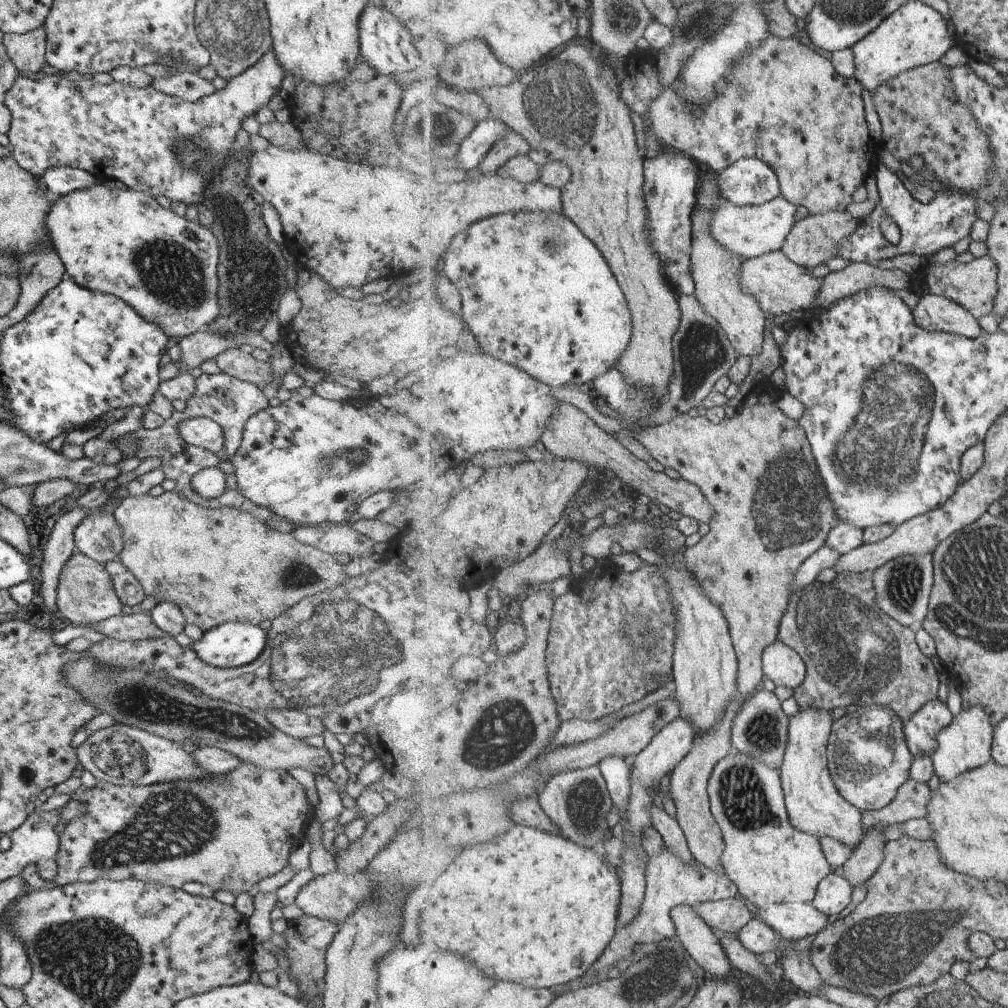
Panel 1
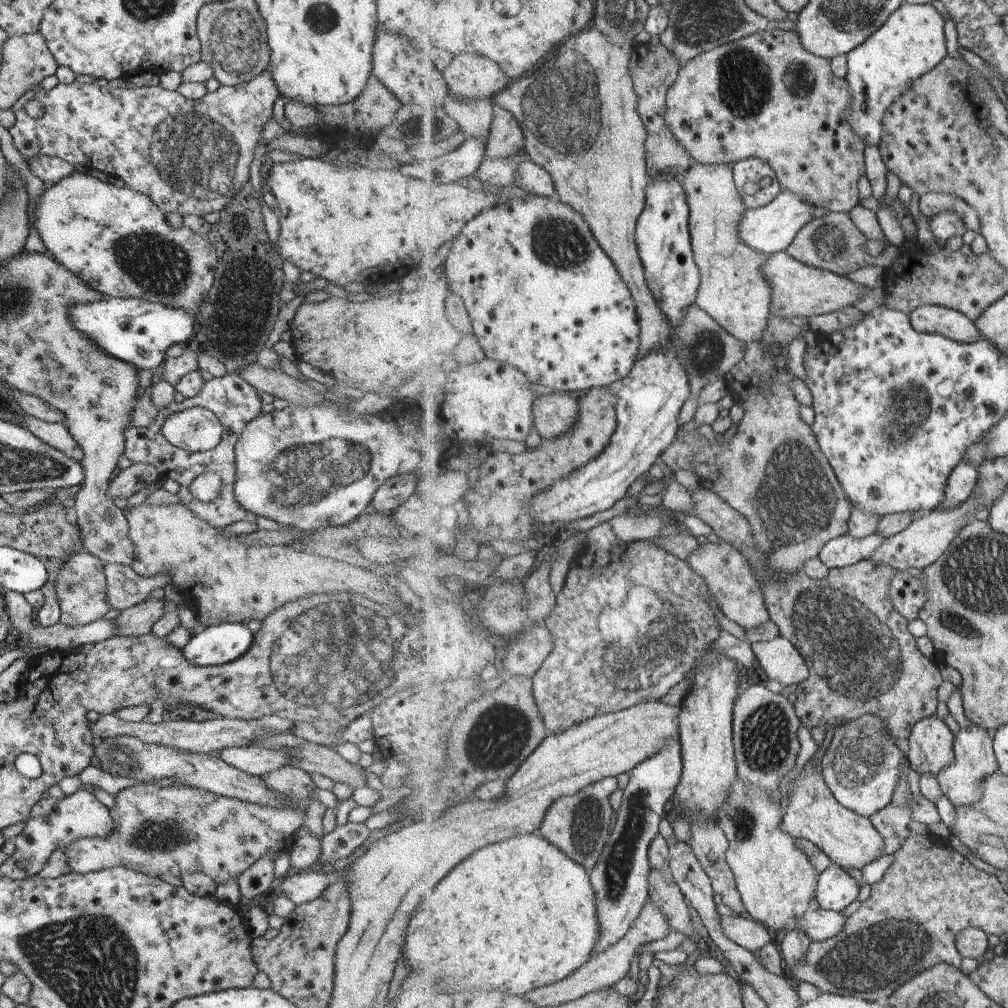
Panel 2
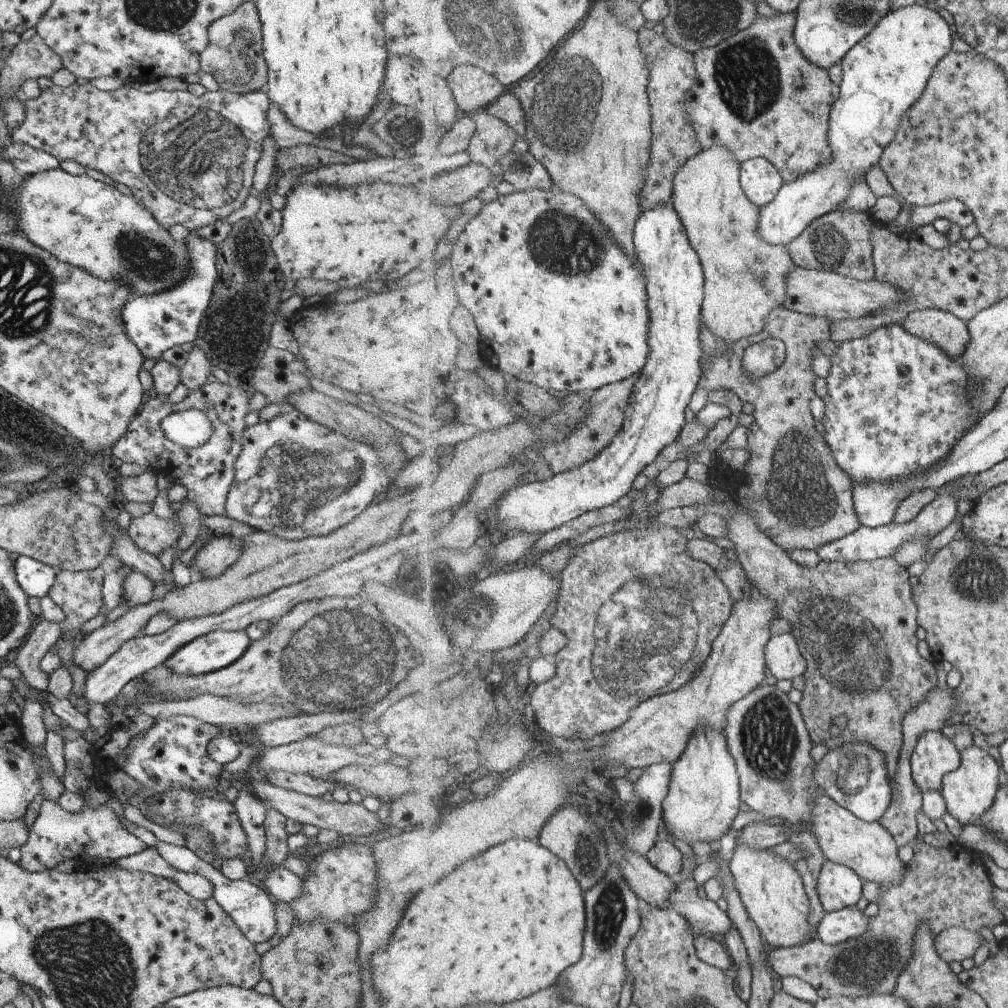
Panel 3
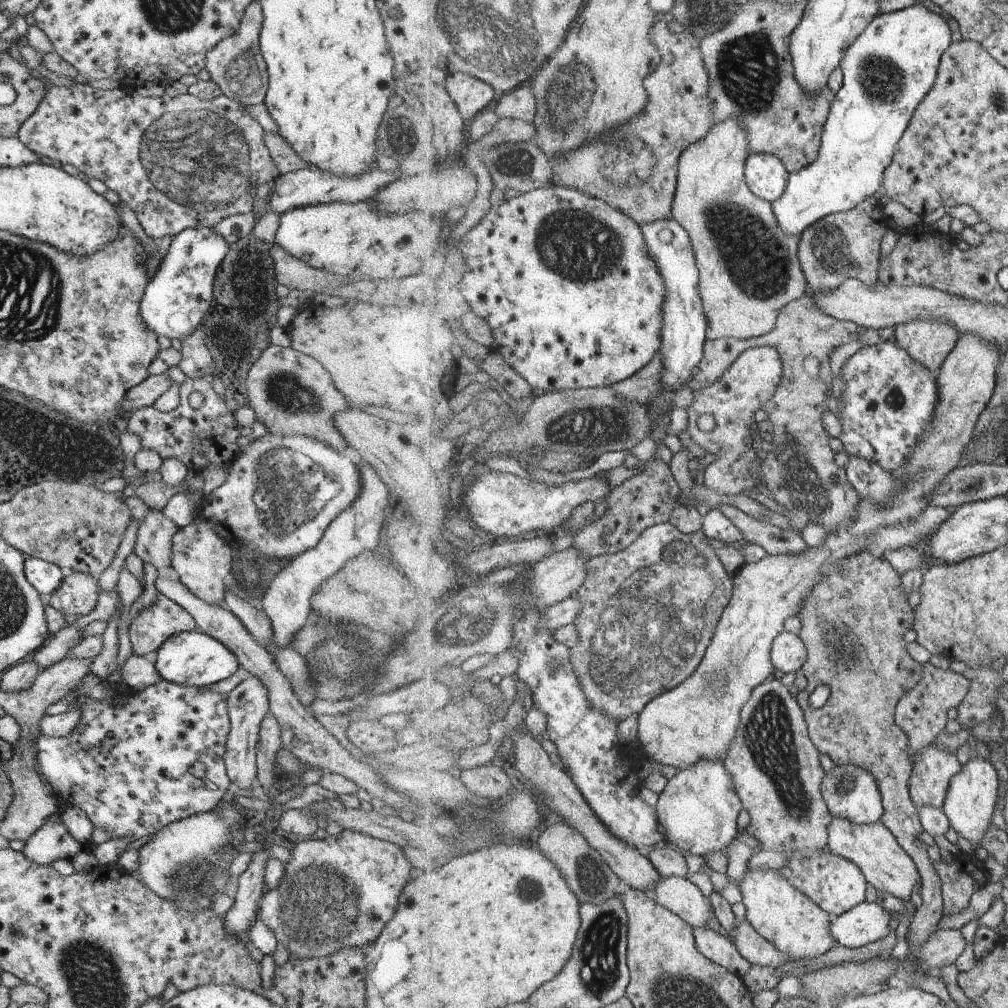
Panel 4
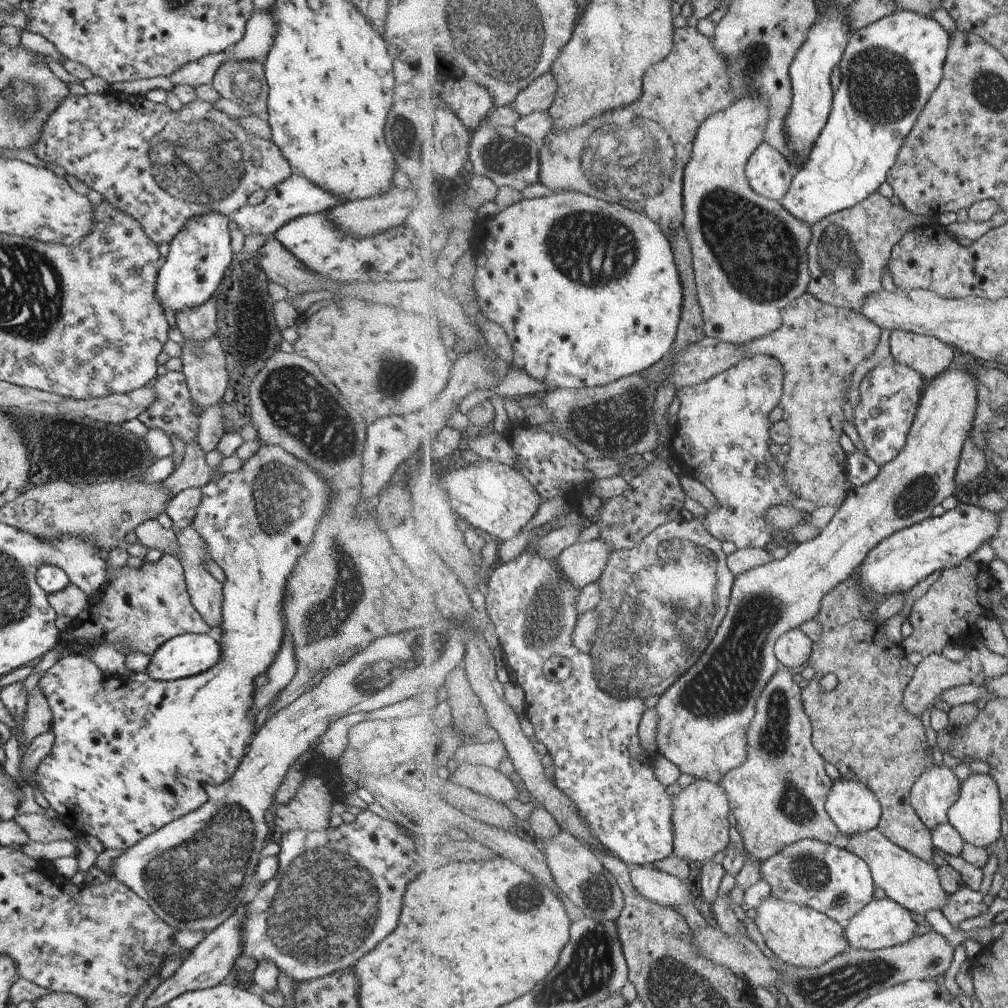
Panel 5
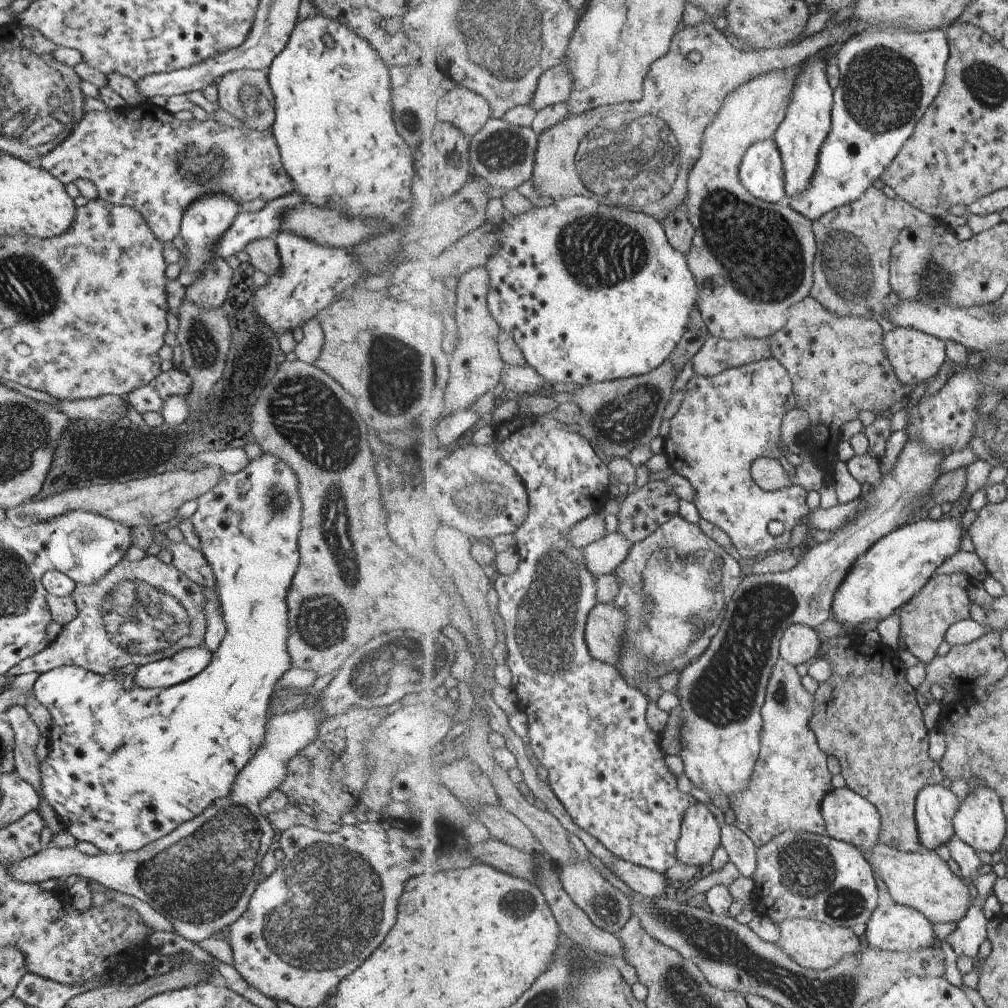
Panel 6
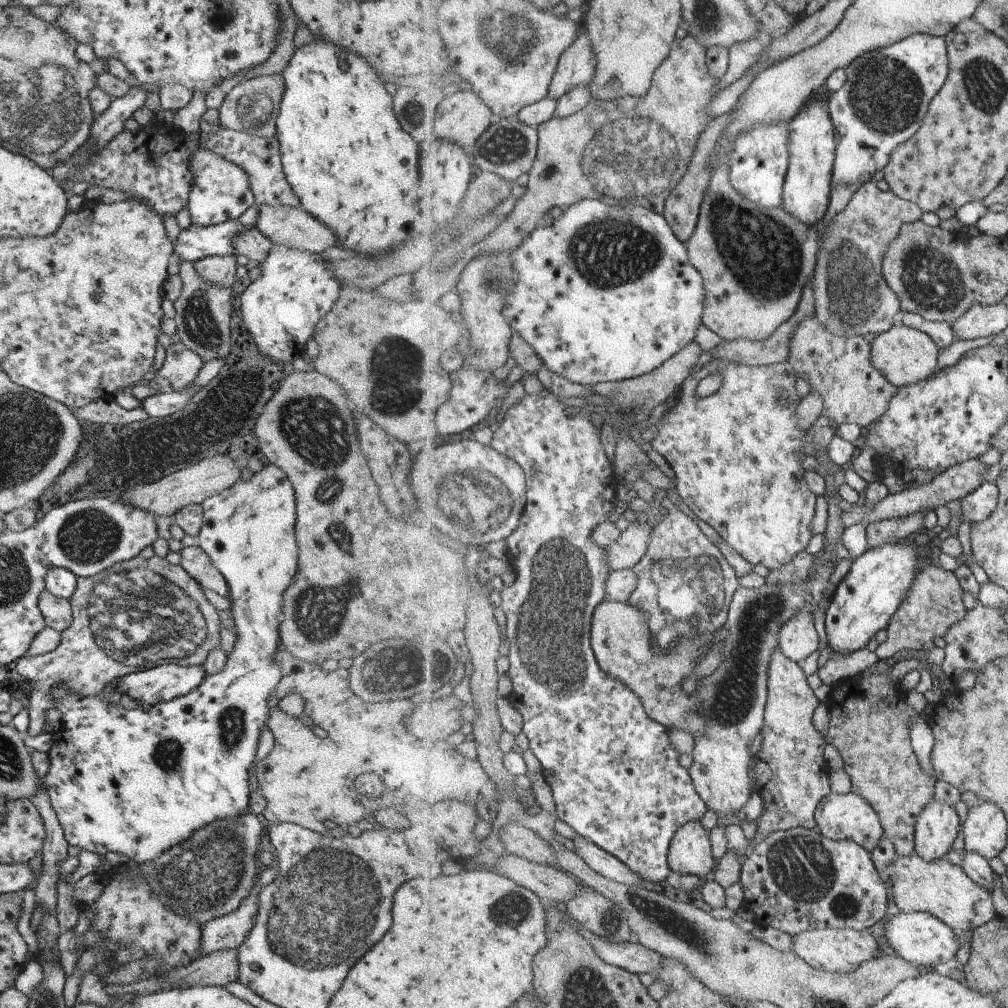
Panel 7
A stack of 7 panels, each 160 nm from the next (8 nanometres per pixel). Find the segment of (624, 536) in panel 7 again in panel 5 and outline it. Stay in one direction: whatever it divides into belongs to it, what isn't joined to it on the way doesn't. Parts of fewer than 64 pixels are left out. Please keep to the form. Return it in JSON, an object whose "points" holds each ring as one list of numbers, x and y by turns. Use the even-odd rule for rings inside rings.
{"points":[[593,539,567,547,557,558,568,581,578,589,597,583,615,550,604,540]]}

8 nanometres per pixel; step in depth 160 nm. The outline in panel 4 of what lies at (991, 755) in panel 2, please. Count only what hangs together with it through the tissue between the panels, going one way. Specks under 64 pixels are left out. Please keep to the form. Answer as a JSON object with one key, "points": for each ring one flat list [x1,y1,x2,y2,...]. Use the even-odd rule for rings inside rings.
{"points":[[987,759,969,760,962,771,951,780,950,791,946,796,944,811,949,817,952,828,966,838,975,848,980,849,982,840,987,834,999,798,999,774]]}

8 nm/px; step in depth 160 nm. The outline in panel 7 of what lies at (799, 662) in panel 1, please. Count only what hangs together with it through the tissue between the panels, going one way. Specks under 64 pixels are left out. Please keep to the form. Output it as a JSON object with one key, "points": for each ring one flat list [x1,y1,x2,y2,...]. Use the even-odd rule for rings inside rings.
{"points":[[803,610,793,620,789,620,779,632,778,642,787,658,795,662,809,658,821,646,812,612]]}

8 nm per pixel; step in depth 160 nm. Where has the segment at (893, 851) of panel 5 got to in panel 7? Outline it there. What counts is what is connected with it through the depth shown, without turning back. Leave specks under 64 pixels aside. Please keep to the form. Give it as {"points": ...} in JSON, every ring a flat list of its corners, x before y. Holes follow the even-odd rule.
{"points":[[897,856,891,864,894,903,902,912,929,912,948,926,959,931,976,931,995,919,995,906,990,890,977,884,962,866,951,864,945,857,927,862,921,856]]}

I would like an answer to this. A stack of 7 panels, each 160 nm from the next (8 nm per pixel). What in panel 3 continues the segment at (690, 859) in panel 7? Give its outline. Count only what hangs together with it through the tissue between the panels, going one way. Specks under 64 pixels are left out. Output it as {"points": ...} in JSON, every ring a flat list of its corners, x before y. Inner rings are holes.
{"points":[[701,727,692,736,690,743,682,757,673,764,674,774,671,779,670,791,663,803,662,820,670,838,675,838,695,844,695,842,707,842,710,845,717,845,725,834,731,830,735,818,739,816,741,808,742,788,738,766,734,756,730,753,728,738,725,729,718,731,710,727]]}

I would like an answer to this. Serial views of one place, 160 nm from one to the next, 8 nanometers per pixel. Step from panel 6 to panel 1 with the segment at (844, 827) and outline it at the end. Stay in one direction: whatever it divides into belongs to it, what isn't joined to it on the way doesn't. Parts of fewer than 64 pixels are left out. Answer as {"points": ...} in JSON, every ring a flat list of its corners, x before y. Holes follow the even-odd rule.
{"points":[[860,705,859,712,851,712,847,720,839,720,839,724,835,724,829,768,843,798,861,812,878,811,889,806,897,798,899,789,911,778,910,770,915,758,904,726,904,720,891,707,860,708]]}

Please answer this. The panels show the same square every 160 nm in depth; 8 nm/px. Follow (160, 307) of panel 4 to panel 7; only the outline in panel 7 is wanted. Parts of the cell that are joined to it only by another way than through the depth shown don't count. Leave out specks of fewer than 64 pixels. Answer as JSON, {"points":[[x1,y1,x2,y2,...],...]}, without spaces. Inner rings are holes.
{"points":[[198,148,190,154,188,169,192,176,190,189,186,194,191,224,207,226,235,221,242,212,254,204,248,176,240,169,211,150]]}

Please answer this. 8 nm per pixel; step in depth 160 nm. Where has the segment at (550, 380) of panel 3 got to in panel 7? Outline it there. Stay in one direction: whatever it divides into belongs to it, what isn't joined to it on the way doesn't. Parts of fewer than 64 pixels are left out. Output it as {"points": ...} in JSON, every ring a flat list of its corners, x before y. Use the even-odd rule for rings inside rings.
{"points":[[607,199,579,200,573,206,563,211,561,216,549,226,535,228,514,249,511,254,512,263,515,264,515,288,508,293,507,308,503,310,505,318,511,322,513,330,525,339,533,348,542,365,551,372,571,380,584,387,595,386,602,382,617,382,632,380,658,370,663,364,693,343,699,326,703,325,703,314,706,312,706,284,699,270,695,268,688,258,688,249,669,226,664,215,661,215,645,206,631,204,627,206,615,205]]}

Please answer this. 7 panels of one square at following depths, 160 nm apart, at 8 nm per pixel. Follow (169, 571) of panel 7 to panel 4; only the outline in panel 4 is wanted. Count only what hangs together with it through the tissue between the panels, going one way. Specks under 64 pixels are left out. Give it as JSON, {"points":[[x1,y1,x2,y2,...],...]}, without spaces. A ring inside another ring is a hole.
{"points":[[157,593,155,601,130,620,128,636,133,653,151,657,172,634,196,629,195,621,186,610]]}

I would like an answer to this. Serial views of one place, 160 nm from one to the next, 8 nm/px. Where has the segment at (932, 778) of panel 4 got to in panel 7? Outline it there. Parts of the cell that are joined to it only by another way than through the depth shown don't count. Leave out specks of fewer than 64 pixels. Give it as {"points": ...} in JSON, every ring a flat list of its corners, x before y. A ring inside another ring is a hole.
{"points":[[931,800,918,819,916,853,927,862,940,860,951,851,962,826,955,806]]}

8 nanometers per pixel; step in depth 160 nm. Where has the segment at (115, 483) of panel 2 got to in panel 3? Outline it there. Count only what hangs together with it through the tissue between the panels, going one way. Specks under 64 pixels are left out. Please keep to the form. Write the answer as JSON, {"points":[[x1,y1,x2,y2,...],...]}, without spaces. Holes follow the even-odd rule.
{"points":[[145,470,143,474,136,477,118,477,115,475,115,489,119,490,123,500,127,502,143,502,152,504,155,496,160,494,157,490,156,474]]}

